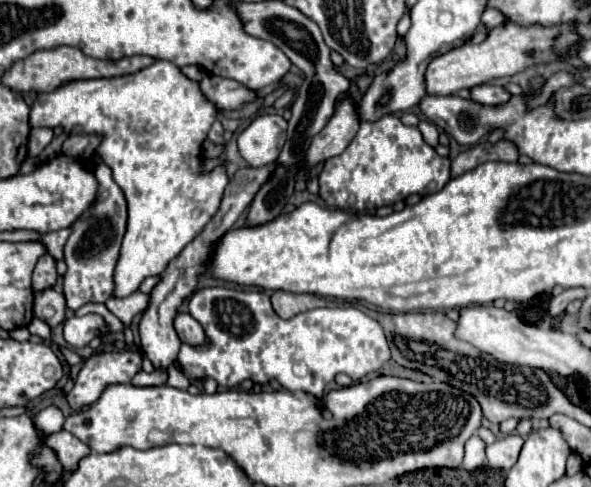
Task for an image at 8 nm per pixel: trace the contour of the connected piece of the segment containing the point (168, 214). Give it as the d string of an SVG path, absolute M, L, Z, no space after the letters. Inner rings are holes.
M156 61L154 65L110 79L78 79L60 85L50 93L38 93L30 107L30 127L62 127L70 135L98 135L100 143L96 155L110 165L114 181L128 201L128 229L122 241L120 259L114 273L116 297L126 297L138 289L138 285L152 275L160 275L166 265L180 255L180 251L194 241L206 223L216 215L222 193L228 185L228 175L222 165L212 171L202 171L202 143L218 115L214 103L210 103L196 81L186 79L180 67L170 61Z

